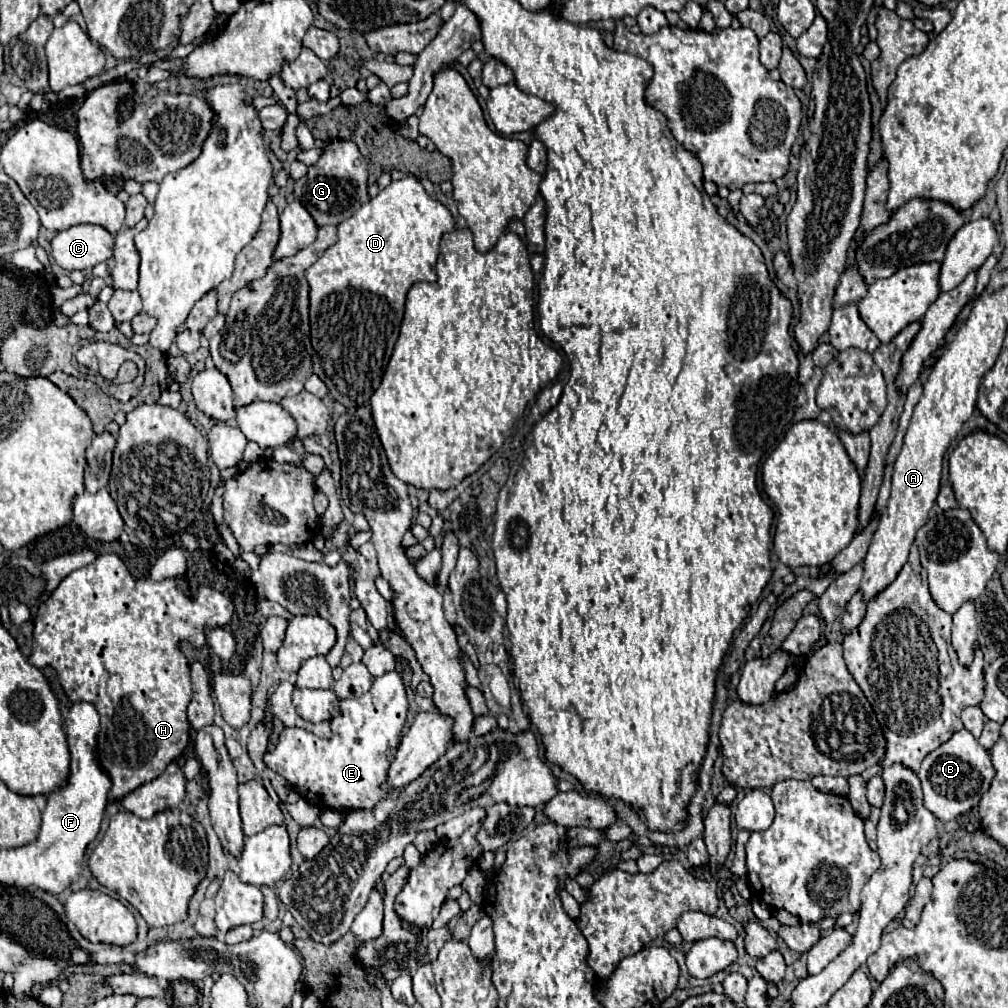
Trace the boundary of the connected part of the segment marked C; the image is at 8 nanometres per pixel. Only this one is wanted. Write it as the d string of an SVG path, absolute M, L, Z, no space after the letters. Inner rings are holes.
M77 224L57 232L51 242L55 262L65 270L91 270L113 256L115 238L103 226Z

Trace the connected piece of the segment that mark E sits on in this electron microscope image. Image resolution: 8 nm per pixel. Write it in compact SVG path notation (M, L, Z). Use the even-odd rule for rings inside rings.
M385 672L373 680L367 694L357 700L341 700L341 714L331 720L333 738L317 738L301 728L285 728L277 746L265 752L263 762L281 774L293 790L305 800L327 810L371 810L381 800L397 798L401 790L391 794L381 790L381 782L387 776L387 768L395 756L405 718L407 718L407 694L401 676Z

